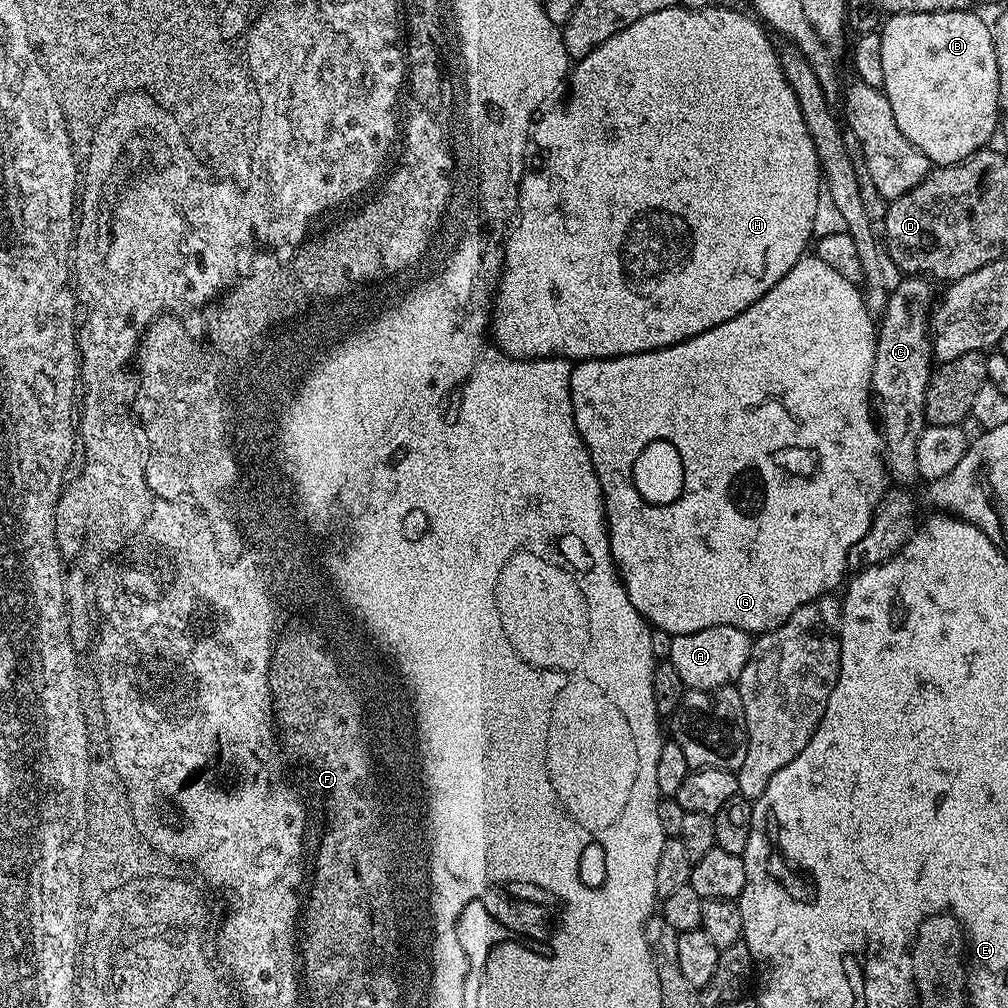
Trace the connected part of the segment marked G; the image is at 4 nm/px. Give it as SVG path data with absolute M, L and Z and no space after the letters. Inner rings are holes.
M805 254L770 291L762 294L762 298L758 298L758 302L754 302L754 306L750 306L746 310L742 310L742 314L730 318L730 322L722 322L722 326L714 326L694 338L658 350L602 358L601 360L581 360L573 367L572 376L568 379L572 413L578 434L588 447L588 453L600 483L600 493L604 495L604 518L608 526L608 545L612 551L612 563L616 565L616 571L619 572L620 578L624 582L624 589L634 606L634 610L638 610L638 614L642 614L652 628L666 630L671 637L694 634L698 630L706 630L710 626L734 626L749 634L772 632L776 628L781 628L790 618L790 614L794 614L794 610L798 610L798 606L806 606L806 602L814 602L820 596L835 593L837 591L835 588L839 589L845 583L844 571L848 568L848 555L853 555L856 543L866 534L866 530L870 530L872 520L876 517L876 510L885 499L886 489L889 487L889 485L887 486L888 480L890 481L890 473L884 463L884 440L880 437L872 398L872 371L874 370L877 331L877 321L864 304L863 291L853 281L842 278L842 274L838 274L838 270L826 266L826 262L822 262L815 254Z

